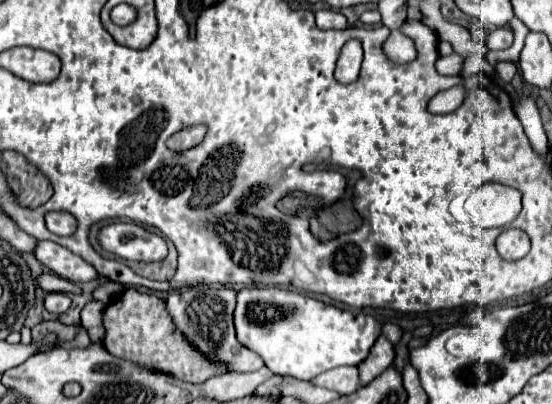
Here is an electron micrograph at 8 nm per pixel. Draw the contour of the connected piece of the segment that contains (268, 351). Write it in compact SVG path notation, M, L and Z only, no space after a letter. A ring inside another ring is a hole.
M243 288L237 292L237 308L235 308L235 328L237 340L257 352L265 366L275 374L287 374L299 380L313 380L321 372L327 372L337 366L357 366L361 364L377 336L383 334L383 324L369 314L353 314L349 310L325 304L315 300L295 288Z

